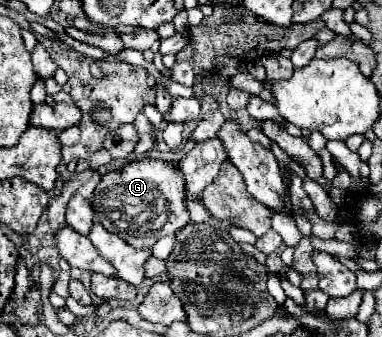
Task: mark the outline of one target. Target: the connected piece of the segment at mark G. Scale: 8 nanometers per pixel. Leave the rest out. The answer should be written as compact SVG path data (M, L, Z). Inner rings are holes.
M159 159L129 161L123 169L105 173L89 203L95 211L95 219L109 233L119 235L135 249L149 249L157 239L179 231L181 225L191 221L185 209L183 175L171 163Z

